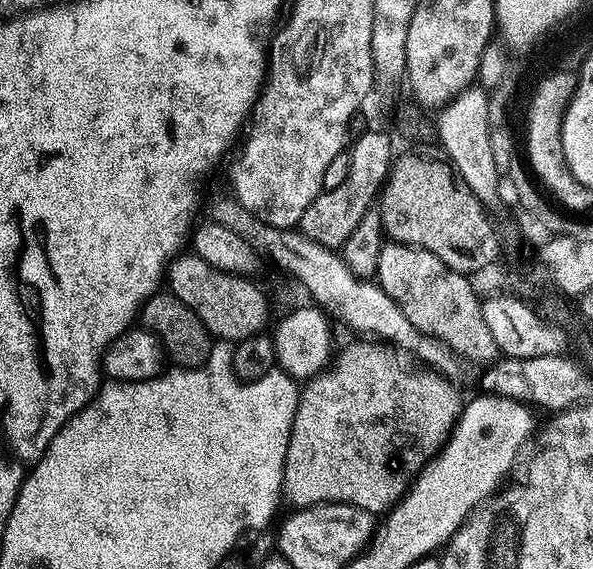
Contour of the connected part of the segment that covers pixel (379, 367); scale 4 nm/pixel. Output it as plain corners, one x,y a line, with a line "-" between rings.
359,339
356,345
351,345
339,359
336,358
334,366
316,377
311,378
302,386
299,394
299,406
293,419
293,427
289,437
289,447
283,464
283,493
292,501
292,506
306,507
308,505
356,505
373,515
383,515
398,505
403,494
411,487
420,469
427,462
432,461
443,444
451,438
451,431
459,421
459,415
463,412
464,398
459,398
459,393
454,384
445,377
433,371
422,371
423,373
410,373
397,358
390,348
379,343
372,343
367,339

